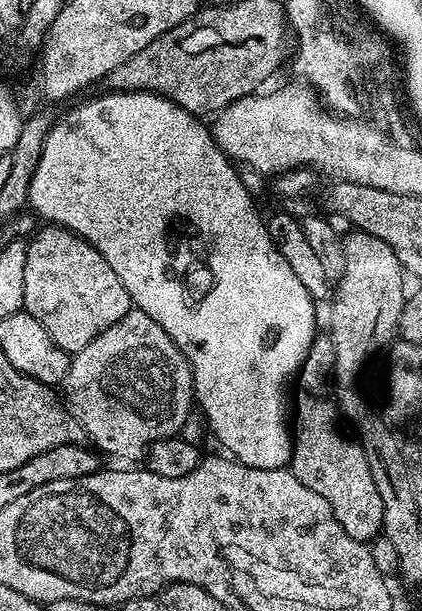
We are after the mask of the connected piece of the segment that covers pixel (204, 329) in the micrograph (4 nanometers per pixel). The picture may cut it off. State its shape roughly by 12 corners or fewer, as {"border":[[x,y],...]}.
{"border":[[196,114],[52,124],[44,222],[99,249],[240,465],[291,460],[317,301]]}

